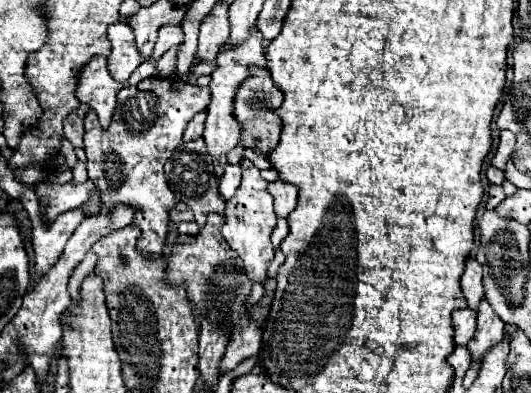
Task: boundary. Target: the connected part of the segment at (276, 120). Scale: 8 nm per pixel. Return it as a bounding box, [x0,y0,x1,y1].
[229,68,283,164]

